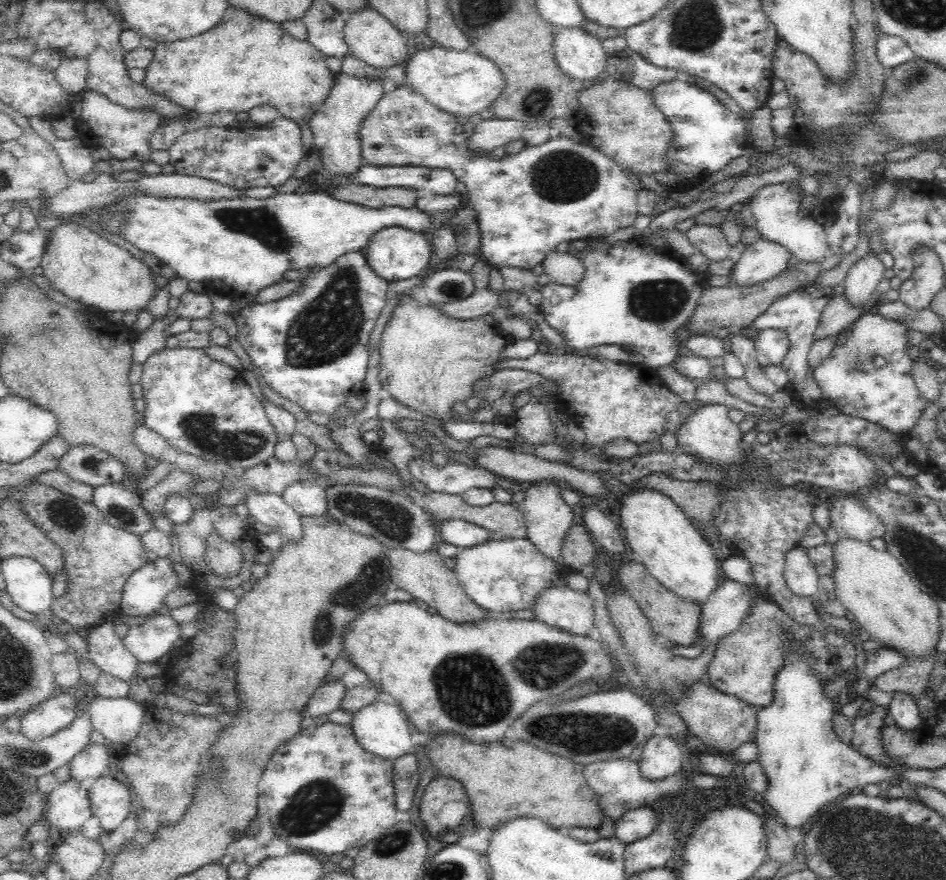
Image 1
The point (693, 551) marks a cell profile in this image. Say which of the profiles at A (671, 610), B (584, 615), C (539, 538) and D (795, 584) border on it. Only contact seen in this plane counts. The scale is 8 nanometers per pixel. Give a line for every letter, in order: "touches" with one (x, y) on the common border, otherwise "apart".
A: touches (664, 586)
B: apart
C: apart
D: apart

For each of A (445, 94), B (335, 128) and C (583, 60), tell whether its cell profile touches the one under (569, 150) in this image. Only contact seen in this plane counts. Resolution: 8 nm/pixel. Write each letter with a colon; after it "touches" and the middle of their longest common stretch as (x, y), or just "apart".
A: touches (429, 101)
B: touches (361, 127)
C: apart

